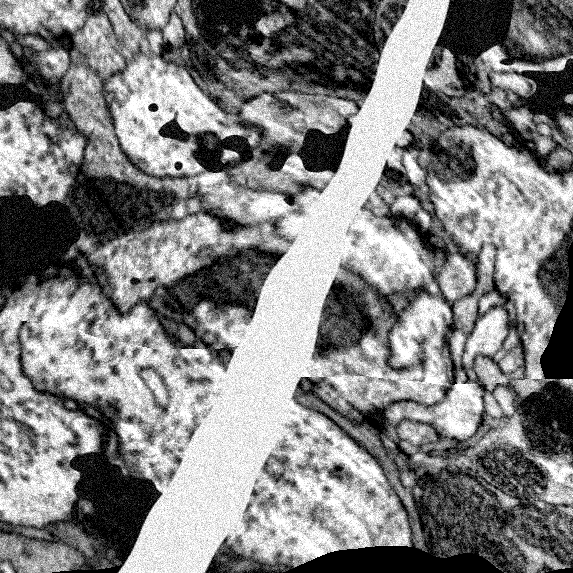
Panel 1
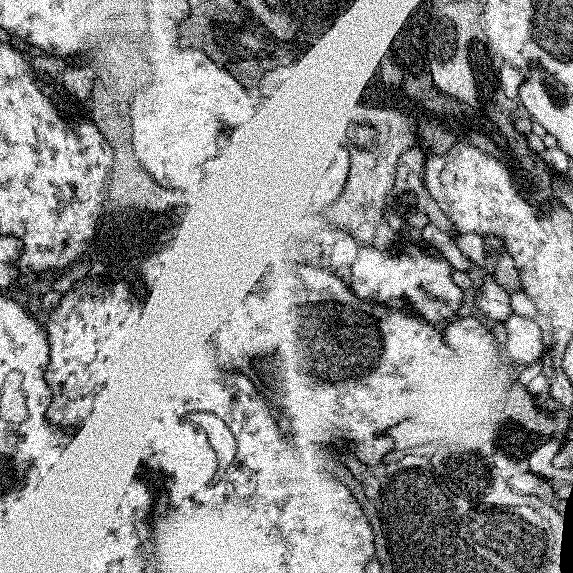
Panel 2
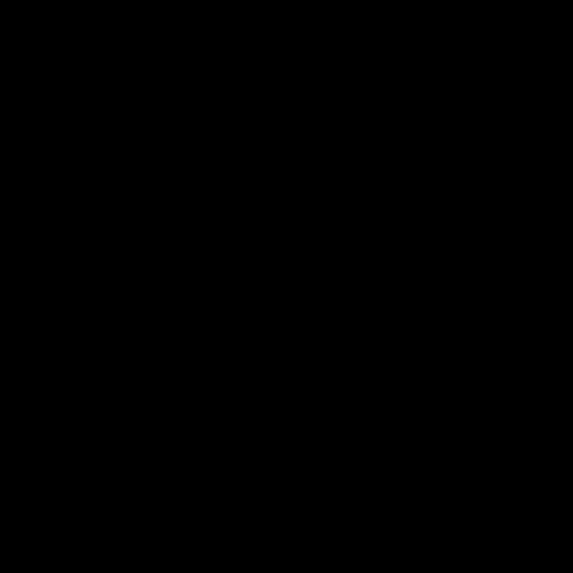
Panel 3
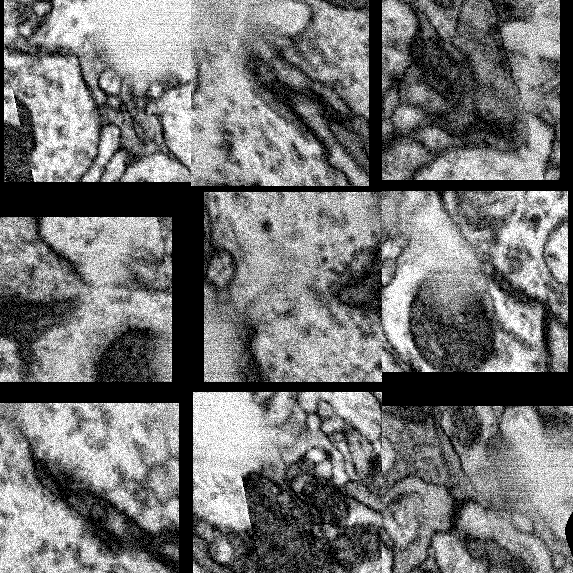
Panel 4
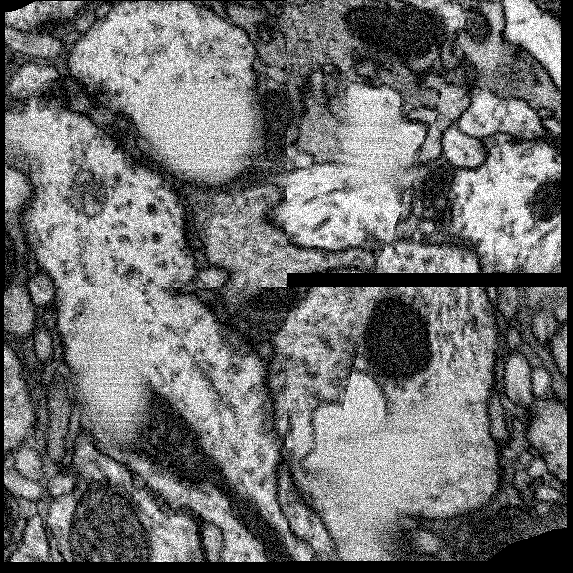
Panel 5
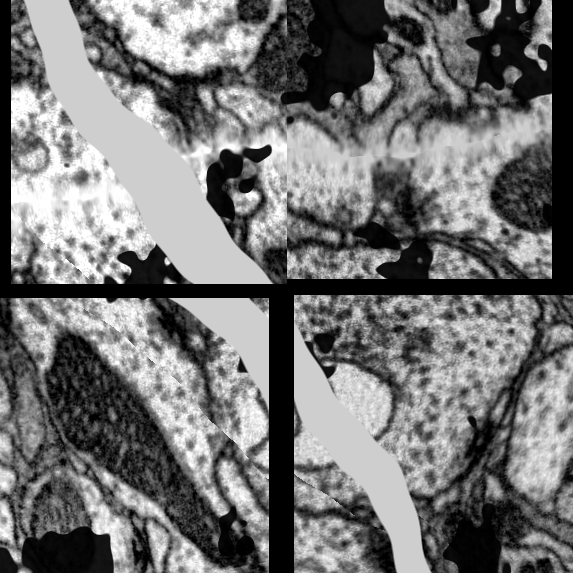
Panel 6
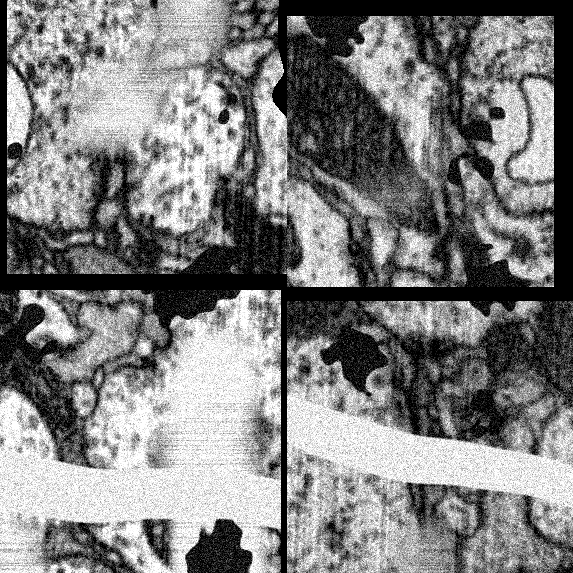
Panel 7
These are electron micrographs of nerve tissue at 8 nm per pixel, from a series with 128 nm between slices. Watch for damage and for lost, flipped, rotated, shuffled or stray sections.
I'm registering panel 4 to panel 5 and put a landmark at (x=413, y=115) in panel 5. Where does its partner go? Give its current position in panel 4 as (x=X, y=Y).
(x=413, y=479)

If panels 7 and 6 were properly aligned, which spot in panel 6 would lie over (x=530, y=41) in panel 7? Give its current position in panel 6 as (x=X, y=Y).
(x=335, y=322)

